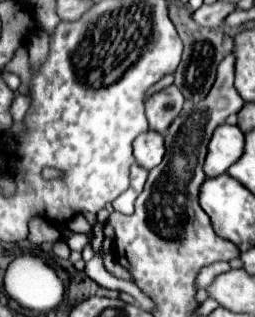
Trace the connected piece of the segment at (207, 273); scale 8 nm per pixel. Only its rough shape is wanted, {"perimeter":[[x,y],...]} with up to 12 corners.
{"perimeter":[[227,262],[201,268],[195,288],[207,288],[217,274],[227,272]]}

